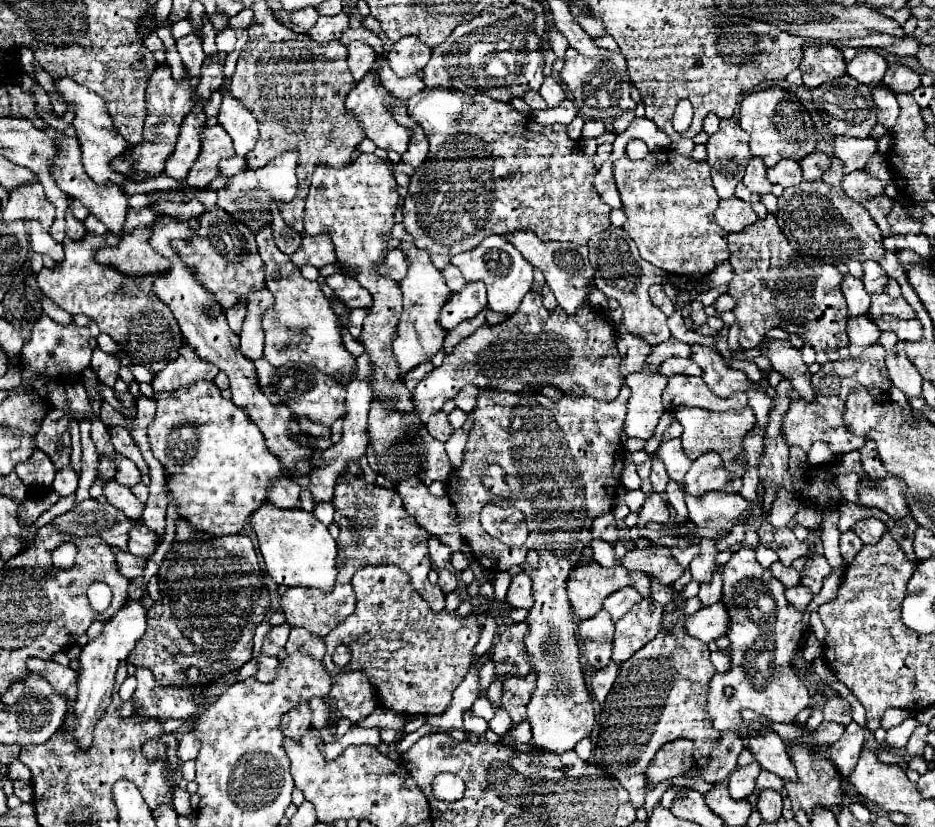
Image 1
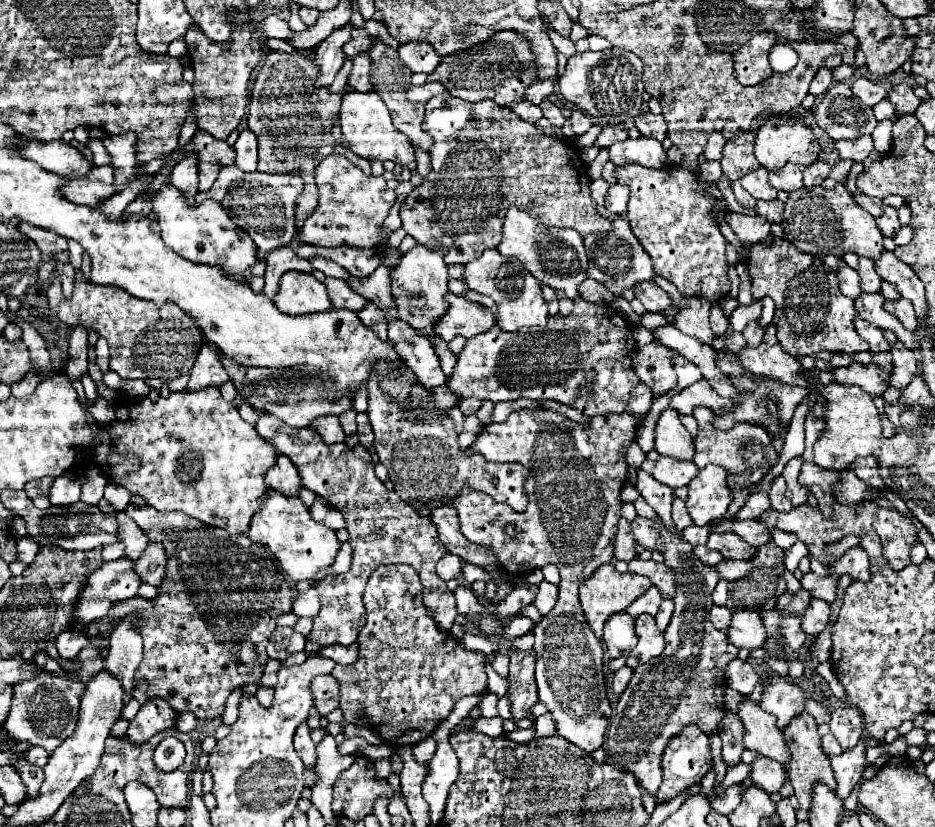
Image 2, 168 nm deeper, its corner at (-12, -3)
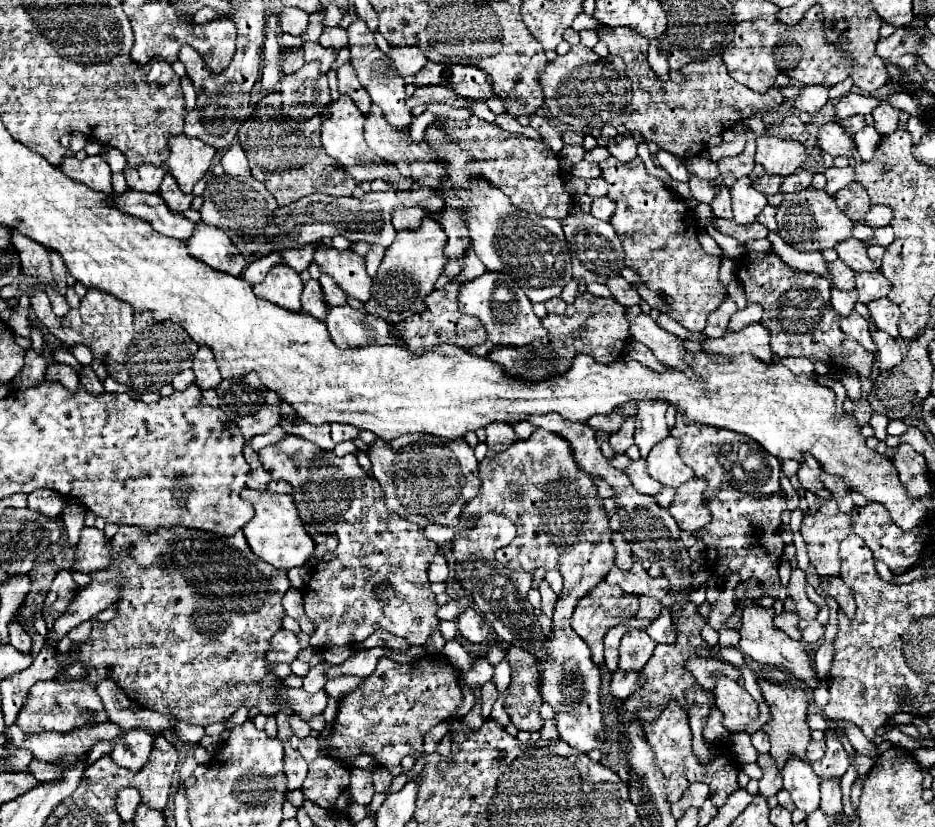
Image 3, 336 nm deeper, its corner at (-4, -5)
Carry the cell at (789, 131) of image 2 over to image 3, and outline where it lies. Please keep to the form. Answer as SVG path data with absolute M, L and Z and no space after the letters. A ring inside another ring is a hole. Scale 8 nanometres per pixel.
M775 136L757 138L755 162L761 164L769 174L789 176L807 160L807 150L801 142L781 140Z

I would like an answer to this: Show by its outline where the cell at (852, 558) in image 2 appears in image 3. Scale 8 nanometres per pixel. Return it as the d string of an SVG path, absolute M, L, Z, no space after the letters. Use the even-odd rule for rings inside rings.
M823 578L821 588L825 590L827 596L831 596L831 598L837 600L839 608L845 610L845 616L849 616L849 618L855 616L855 600L853 600L853 594L851 594L851 590L845 586L845 582L841 578Z

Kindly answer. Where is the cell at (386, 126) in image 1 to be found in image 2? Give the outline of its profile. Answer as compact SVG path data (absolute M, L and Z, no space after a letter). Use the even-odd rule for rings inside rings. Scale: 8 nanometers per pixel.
M349 90L343 96L339 122L341 122L345 144L349 144L351 150L357 156L363 156L367 160L375 160L375 158L377 160L393 160L393 162L397 162L401 166L407 166L409 170L417 166L413 144L405 138L405 134L395 130L395 126L391 124L389 110L387 110L385 102L379 98L377 92L355 92L355 90Z

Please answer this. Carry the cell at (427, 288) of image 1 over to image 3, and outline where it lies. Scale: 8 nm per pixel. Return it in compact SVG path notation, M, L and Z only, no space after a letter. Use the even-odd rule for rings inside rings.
M429 214L421 222L421 228L397 232L395 242L387 248L385 258L373 278L371 300L367 304L363 304L363 308L369 314L375 314L375 316L387 320L389 324L397 324L397 322L405 320L409 314L423 312L425 296L429 292L433 292L433 284L443 274L443 270L449 262L449 258L443 252L445 244L447 244L447 236L445 236L443 228ZM401 306L415 306L415 308L411 312L401 312Z

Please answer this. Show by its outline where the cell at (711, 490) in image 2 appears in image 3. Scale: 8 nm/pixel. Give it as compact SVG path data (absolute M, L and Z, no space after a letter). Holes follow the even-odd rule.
M691 478L677 488L677 494L669 506L669 514L675 518L681 530L697 532L711 520L707 502L703 498L705 488L707 482L703 478Z

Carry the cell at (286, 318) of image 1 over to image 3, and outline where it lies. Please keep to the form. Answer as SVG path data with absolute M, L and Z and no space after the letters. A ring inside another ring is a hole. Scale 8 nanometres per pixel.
M279 264L273 266L265 280L253 286L255 294L259 298L265 298L285 310L299 312L301 310L301 292L303 292L303 280L293 268Z

